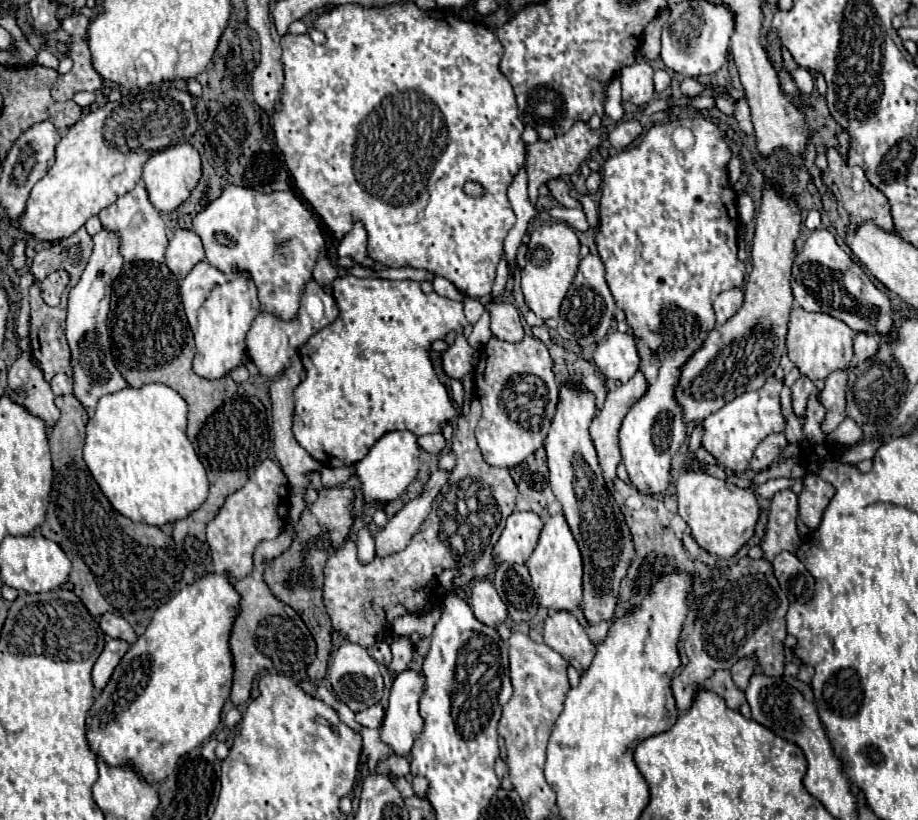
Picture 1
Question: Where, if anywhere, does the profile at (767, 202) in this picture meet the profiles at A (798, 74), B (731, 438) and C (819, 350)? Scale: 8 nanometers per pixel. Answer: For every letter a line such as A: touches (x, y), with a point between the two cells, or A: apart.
A: apart
B: touches (734, 398)
C: touches (787, 328)

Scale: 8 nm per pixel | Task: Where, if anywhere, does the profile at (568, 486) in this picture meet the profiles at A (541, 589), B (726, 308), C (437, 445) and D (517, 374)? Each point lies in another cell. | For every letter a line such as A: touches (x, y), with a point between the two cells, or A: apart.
A: touches (580, 554)
B: apart
C: apart
D: touches (553, 416)

